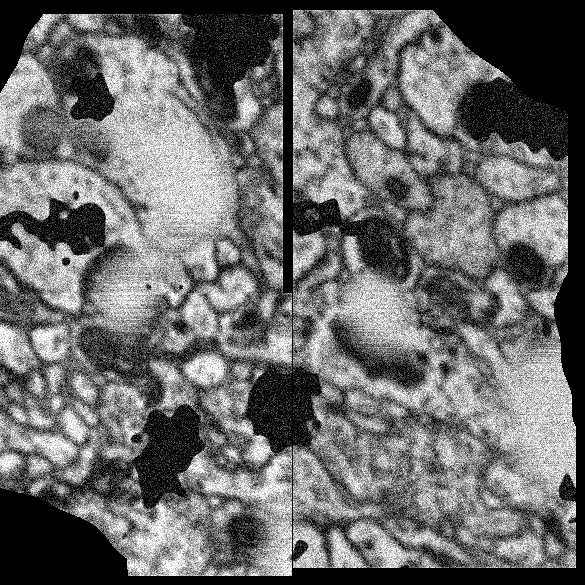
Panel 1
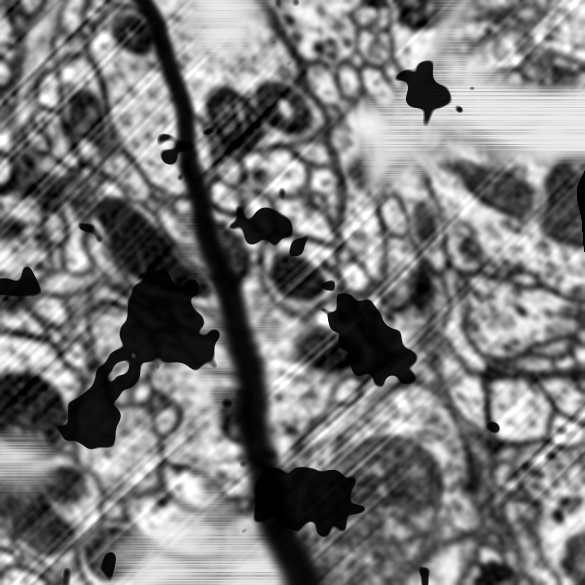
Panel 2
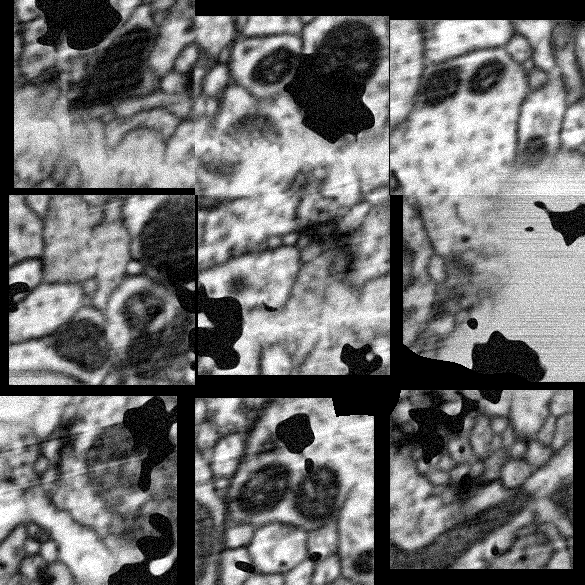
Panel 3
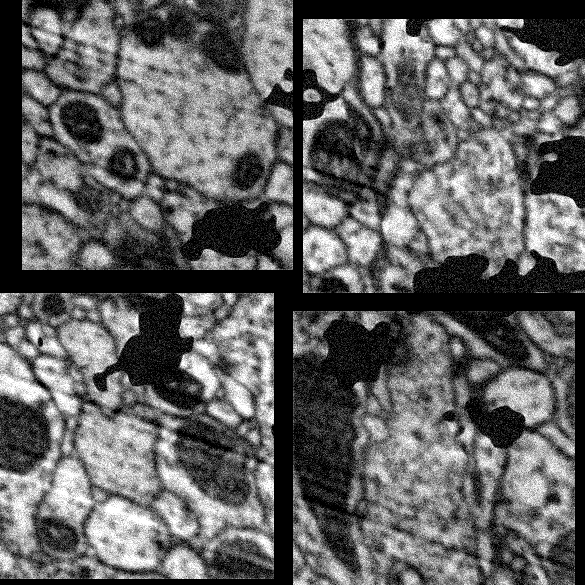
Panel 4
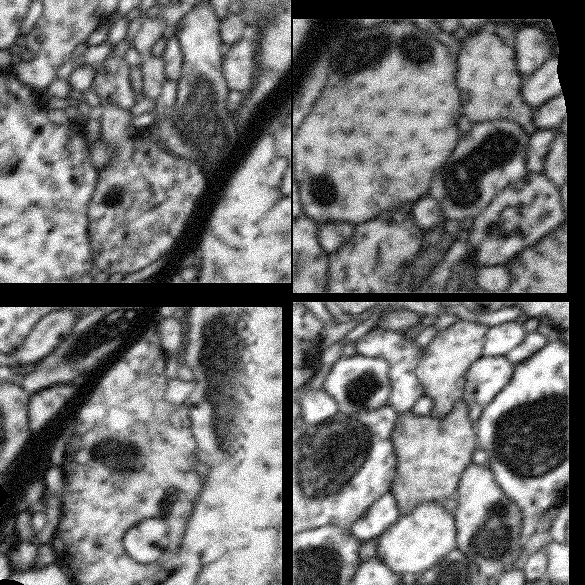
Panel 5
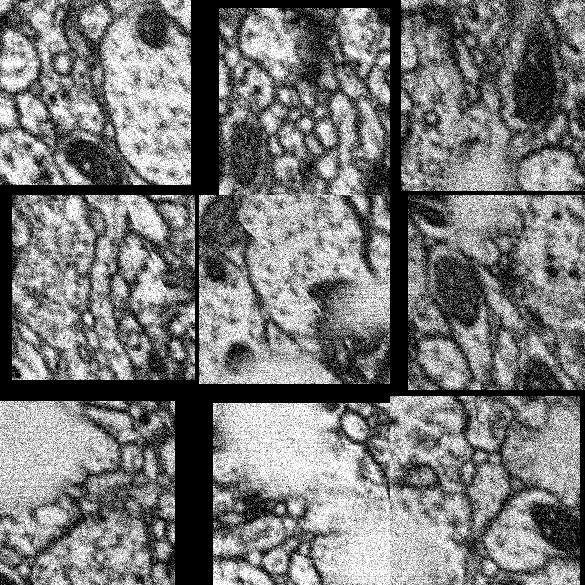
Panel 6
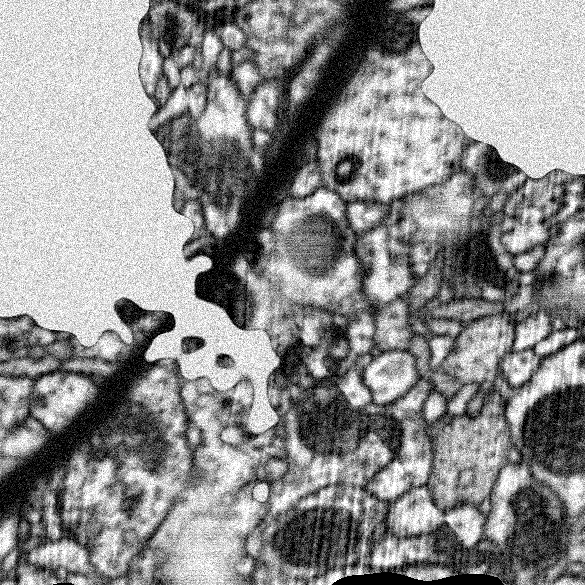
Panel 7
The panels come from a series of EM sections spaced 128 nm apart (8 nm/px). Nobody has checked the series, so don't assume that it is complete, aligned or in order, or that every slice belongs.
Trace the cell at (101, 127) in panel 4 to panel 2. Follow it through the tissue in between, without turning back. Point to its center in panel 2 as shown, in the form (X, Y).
(62, 147)

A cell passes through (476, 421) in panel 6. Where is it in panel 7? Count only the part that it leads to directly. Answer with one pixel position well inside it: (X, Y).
(518, 366)

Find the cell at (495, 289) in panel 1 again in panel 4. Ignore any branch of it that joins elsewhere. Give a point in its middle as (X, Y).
(183, 524)

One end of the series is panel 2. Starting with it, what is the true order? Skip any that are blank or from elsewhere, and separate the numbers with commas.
2, 3, 7, 5, 4, 1, 6

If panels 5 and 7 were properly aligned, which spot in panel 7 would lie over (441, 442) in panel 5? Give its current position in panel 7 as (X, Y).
(468, 439)

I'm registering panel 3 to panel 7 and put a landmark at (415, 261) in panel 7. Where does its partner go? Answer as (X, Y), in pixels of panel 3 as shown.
(71, 78)

